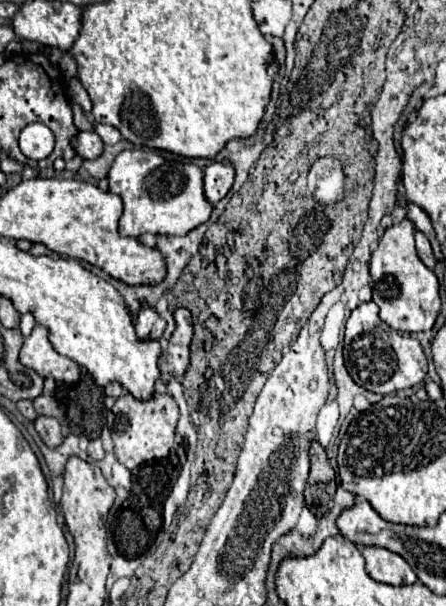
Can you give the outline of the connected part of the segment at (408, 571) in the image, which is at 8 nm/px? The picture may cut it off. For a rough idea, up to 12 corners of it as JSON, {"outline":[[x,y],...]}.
{"outline":[[364,547],[366,571],[374,581],[408,585],[418,581],[398,553]]}

